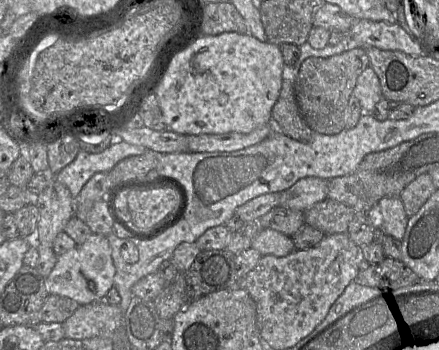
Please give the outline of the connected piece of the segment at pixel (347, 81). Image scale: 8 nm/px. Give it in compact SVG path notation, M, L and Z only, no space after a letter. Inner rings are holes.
M358 47L331 57L309 57L302 63L294 80L299 111L315 133L334 135L345 129L345 111L357 78L369 66L365 48Z

